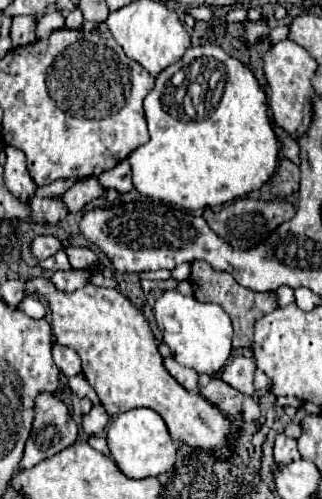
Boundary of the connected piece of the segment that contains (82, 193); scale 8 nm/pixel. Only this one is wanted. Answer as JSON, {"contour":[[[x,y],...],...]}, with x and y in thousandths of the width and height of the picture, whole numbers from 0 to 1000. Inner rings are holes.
{"contour":[[[295,353],[239,363],[189,399],[214,415],[214,423],[252,423],[273,407],[307,397],[320,379]]]}

